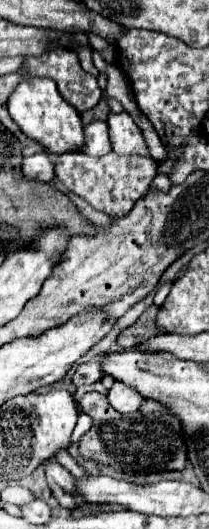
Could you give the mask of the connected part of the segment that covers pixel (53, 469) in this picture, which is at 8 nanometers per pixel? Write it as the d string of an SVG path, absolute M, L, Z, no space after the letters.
M55 459L47 461L47 483L49 483L49 489L53 493L53 497L59 501L59 505L67 511L73 511L73 509L79 509L83 507L87 501L83 497L77 495L75 491L75 477L65 469L61 467Z

